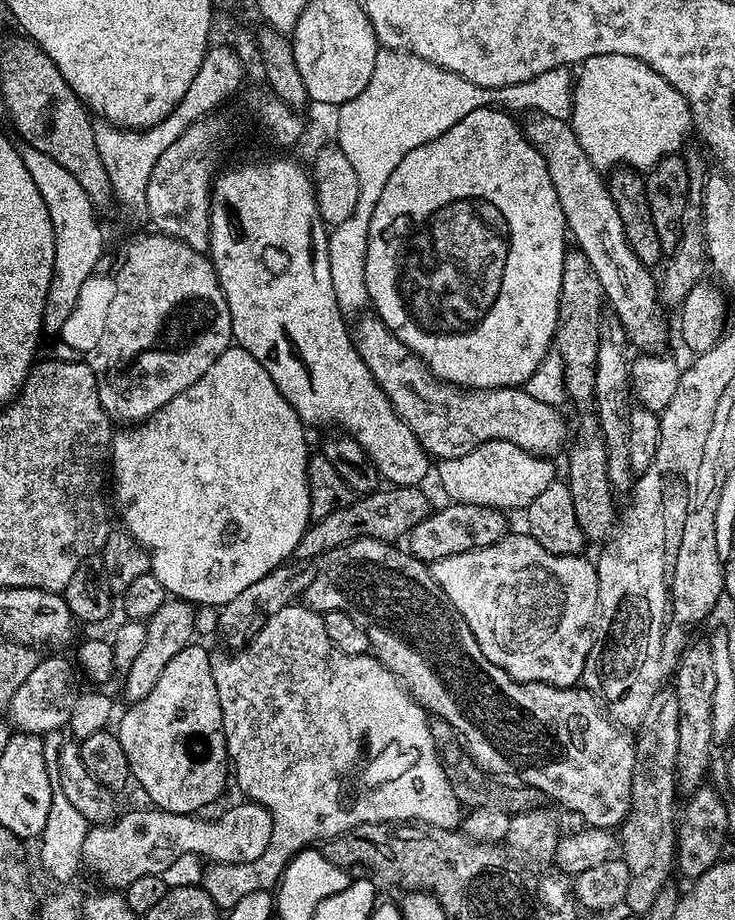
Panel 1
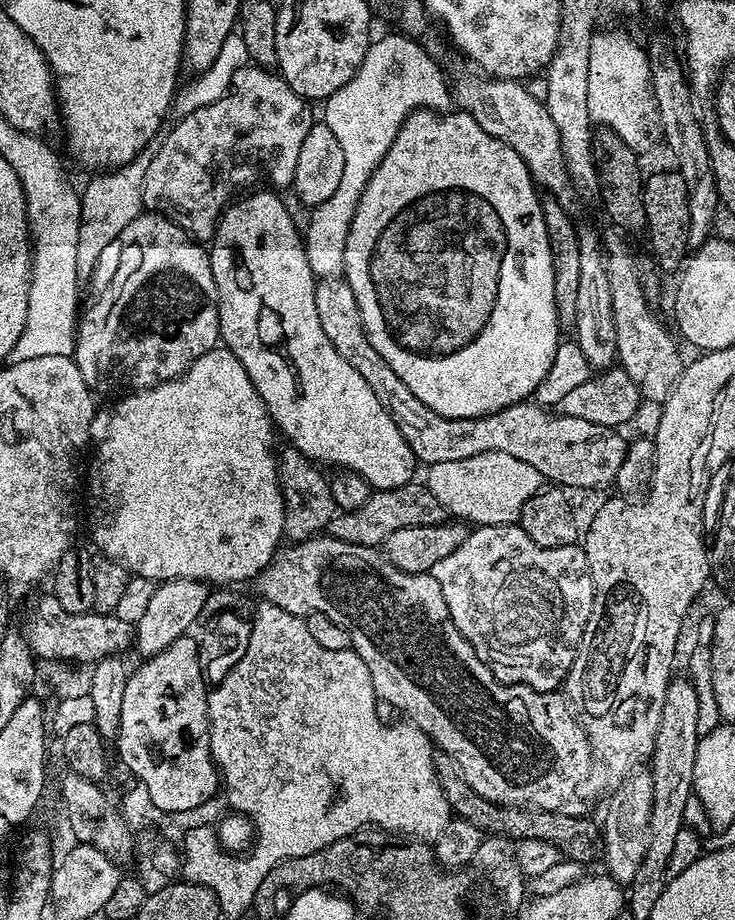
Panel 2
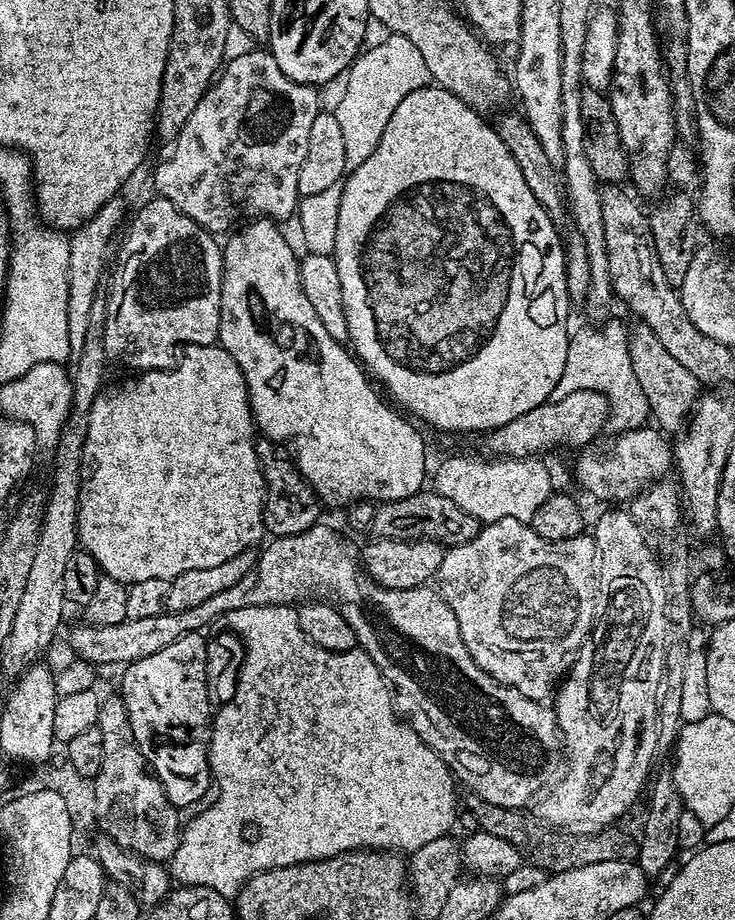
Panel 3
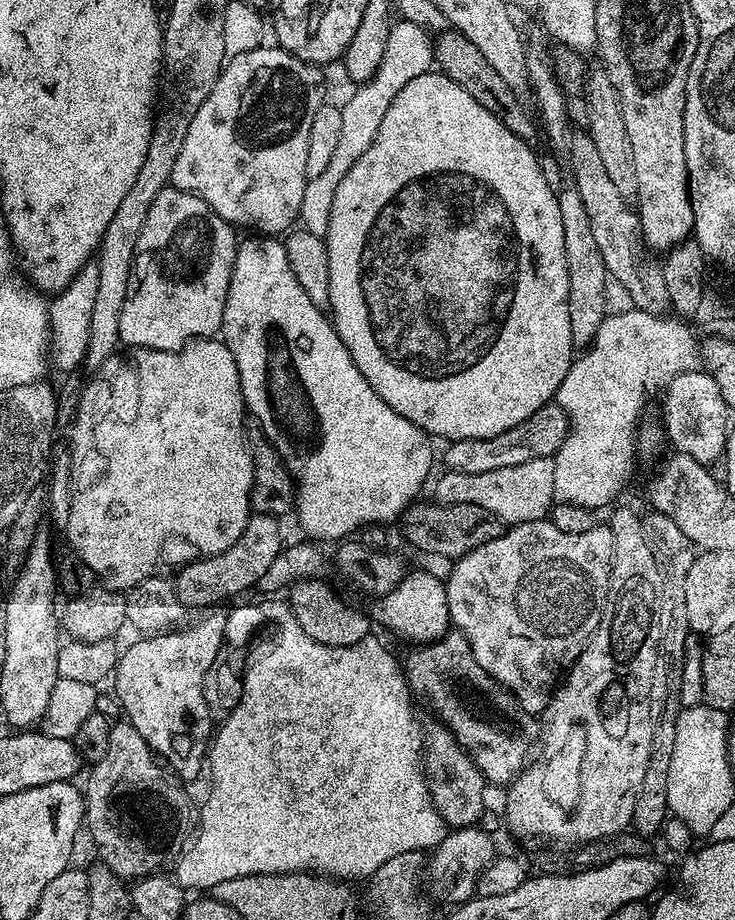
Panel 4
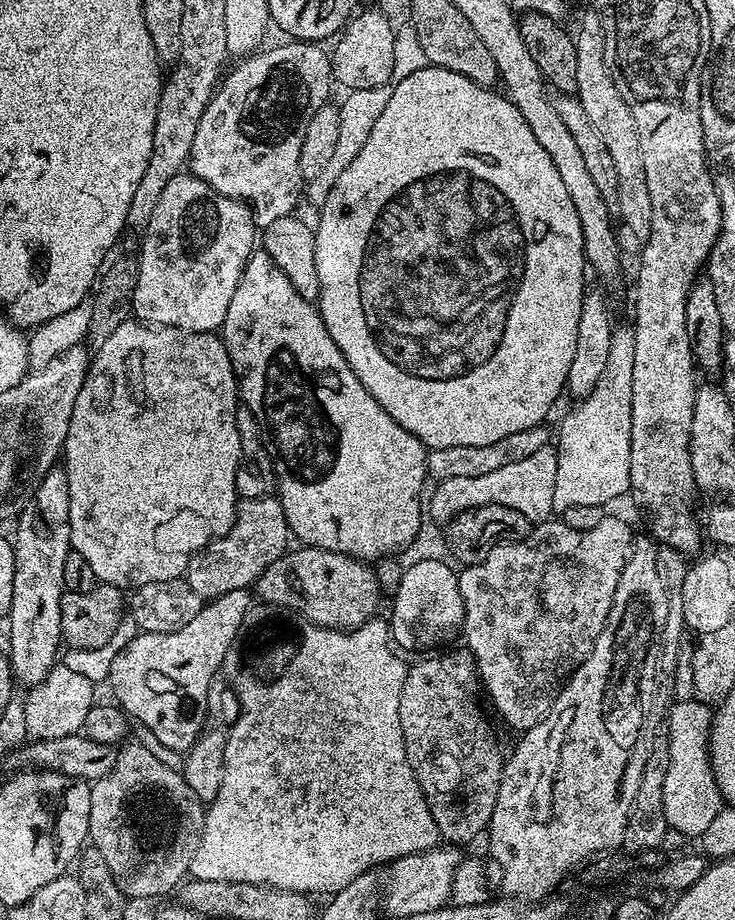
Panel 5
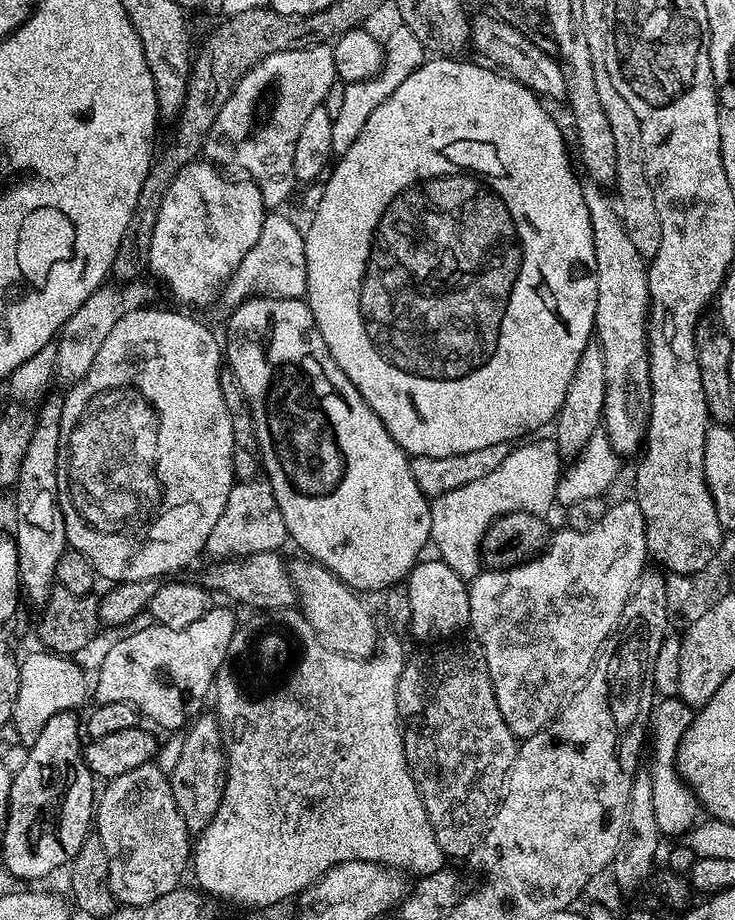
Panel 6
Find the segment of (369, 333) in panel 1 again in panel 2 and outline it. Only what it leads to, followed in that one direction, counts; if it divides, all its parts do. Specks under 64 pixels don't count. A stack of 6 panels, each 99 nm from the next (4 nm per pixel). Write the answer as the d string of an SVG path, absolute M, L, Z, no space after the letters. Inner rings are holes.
M325 276L317 279L314 306L318 310L318 322L322 322L322 330L326 330L326 338L330 338L334 350L338 350L338 354L342 354L342 358L346 358L346 362L350 362L350 366L354 366L354 370L358 370L358 374L362 374L366 386L370 386L370 390L374 390L378 402L382 402L384 409L392 415L402 438L406 438L410 450L421 465L431 466L438 462L458 462L458 458L474 458L474 454L501 452L534 466L534 470L538 470L541 478L565 490L604 488L607 484L608 487L615 485L618 466L622 466L629 445L627 439L623 440L619 436L620 432L617 429L595 425L594 422L586 422L581 418L561 414L554 415L552 420L551 416L543 412L540 409L543 407L536 402L511 404L508 408L491 412L488 416L476 416L473 420L446 418L432 410L430 406L426 406L426 402L414 398L414 394L410 394L410 386L406 386L406 382L402 382L402 378L398 378L398 374L394 374L394 370L390 370L390 366L386 366L386 358L382 358L382 354L378 354L378 350L374 346L370 346L368 336L362 326L362 314L358 310L354 290L350 290L347 280L340 276Z

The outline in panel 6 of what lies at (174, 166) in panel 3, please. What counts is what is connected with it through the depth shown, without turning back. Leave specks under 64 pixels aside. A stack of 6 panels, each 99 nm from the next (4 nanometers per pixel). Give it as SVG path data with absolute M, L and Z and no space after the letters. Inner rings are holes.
M327 43L286 50L270 54L270 58L262 58L262 62L258 62L242 77L230 98L226 98L226 106L218 110L218 118L204 139L203 155L211 163L225 169L241 168L244 171L241 173L247 174L260 187L265 205L272 210L279 209L280 203L291 194L292 187L298 184L294 174L294 142L298 142L298 133L306 117L325 103L332 83L337 83L337 80L334 54Z

